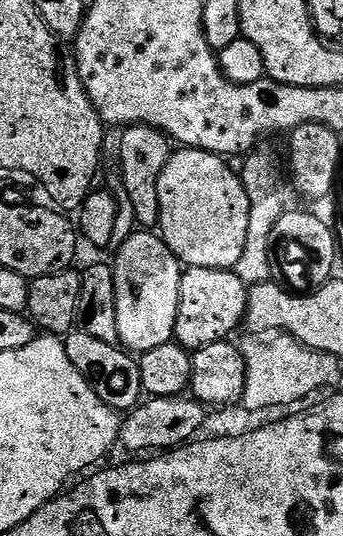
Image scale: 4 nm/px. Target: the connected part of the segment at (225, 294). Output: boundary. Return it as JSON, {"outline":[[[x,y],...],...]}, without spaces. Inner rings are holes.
{"outline":[[[189,267],[182,272],[181,286],[179,287],[179,311],[175,319],[173,332],[176,344],[184,349],[196,351],[207,347],[216,341],[232,338],[237,328],[242,328],[245,312],[249,306],[250,286],[245,285],[239,274],[228,269],[208,269],[207,267]]]}

